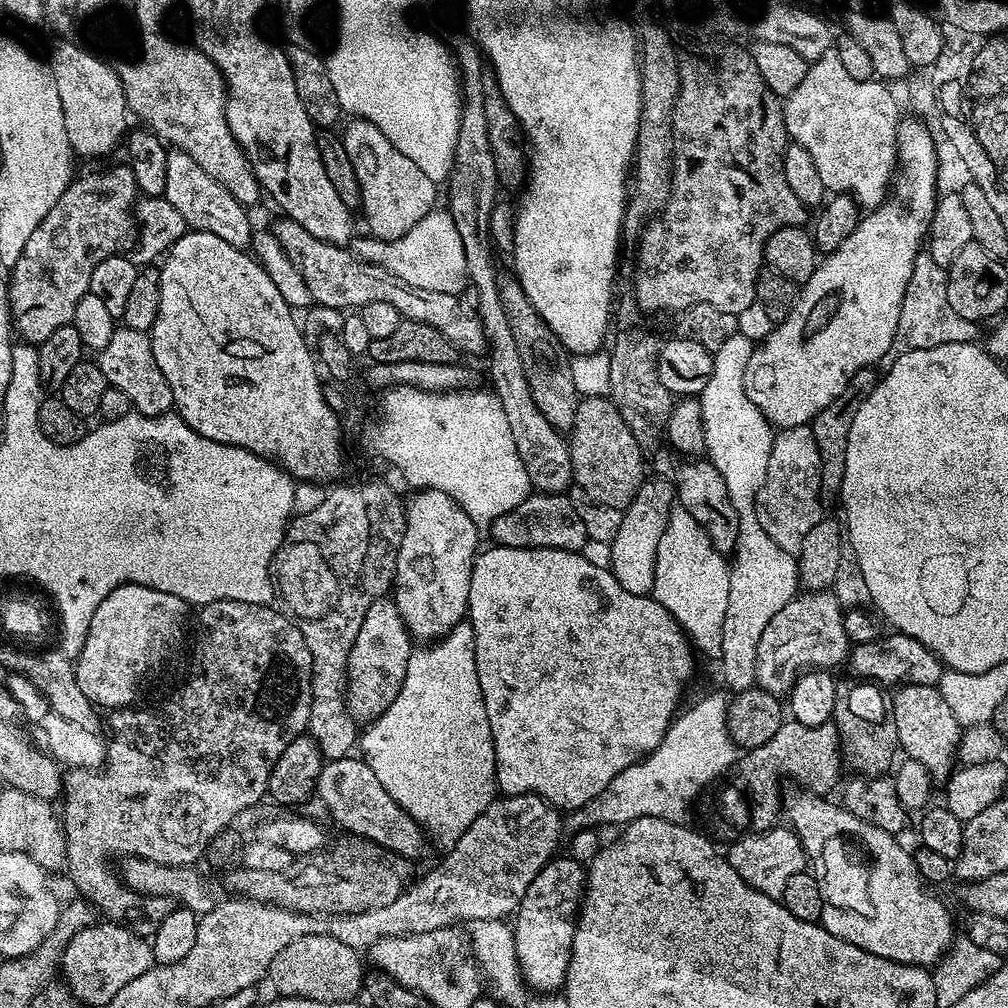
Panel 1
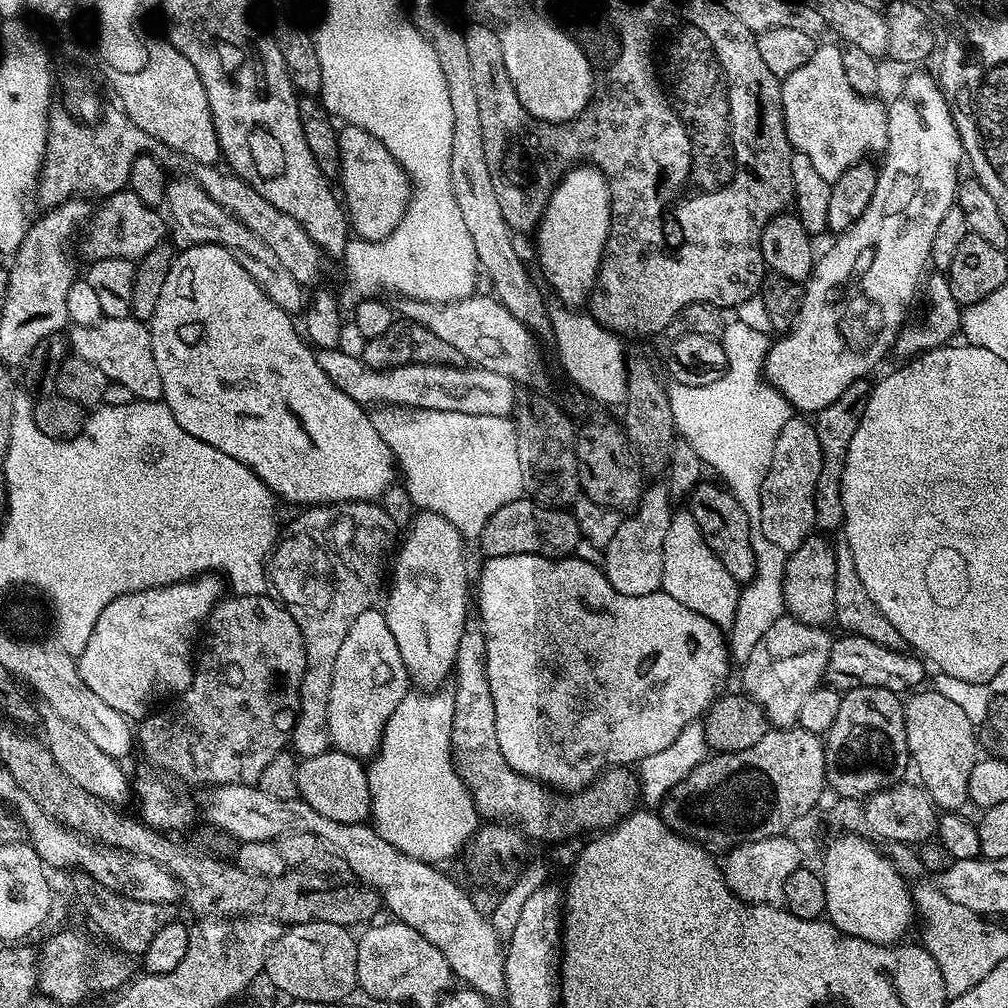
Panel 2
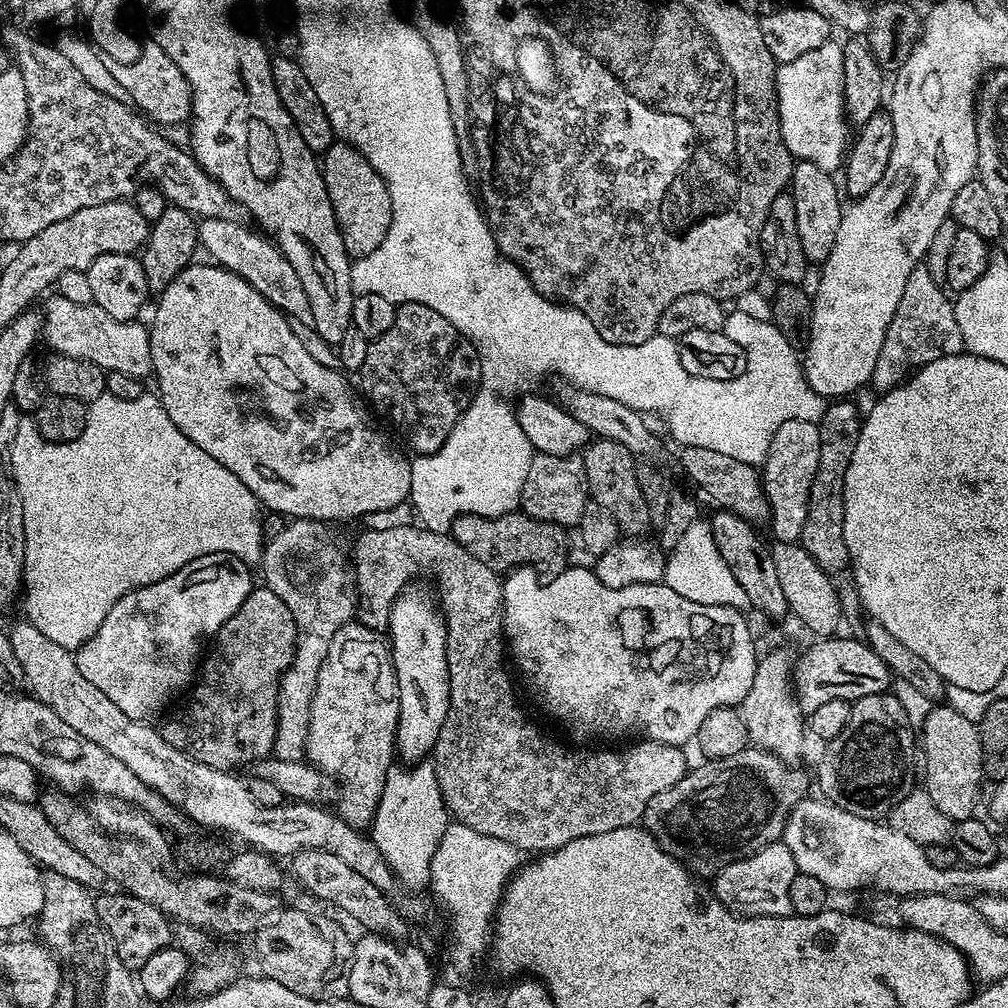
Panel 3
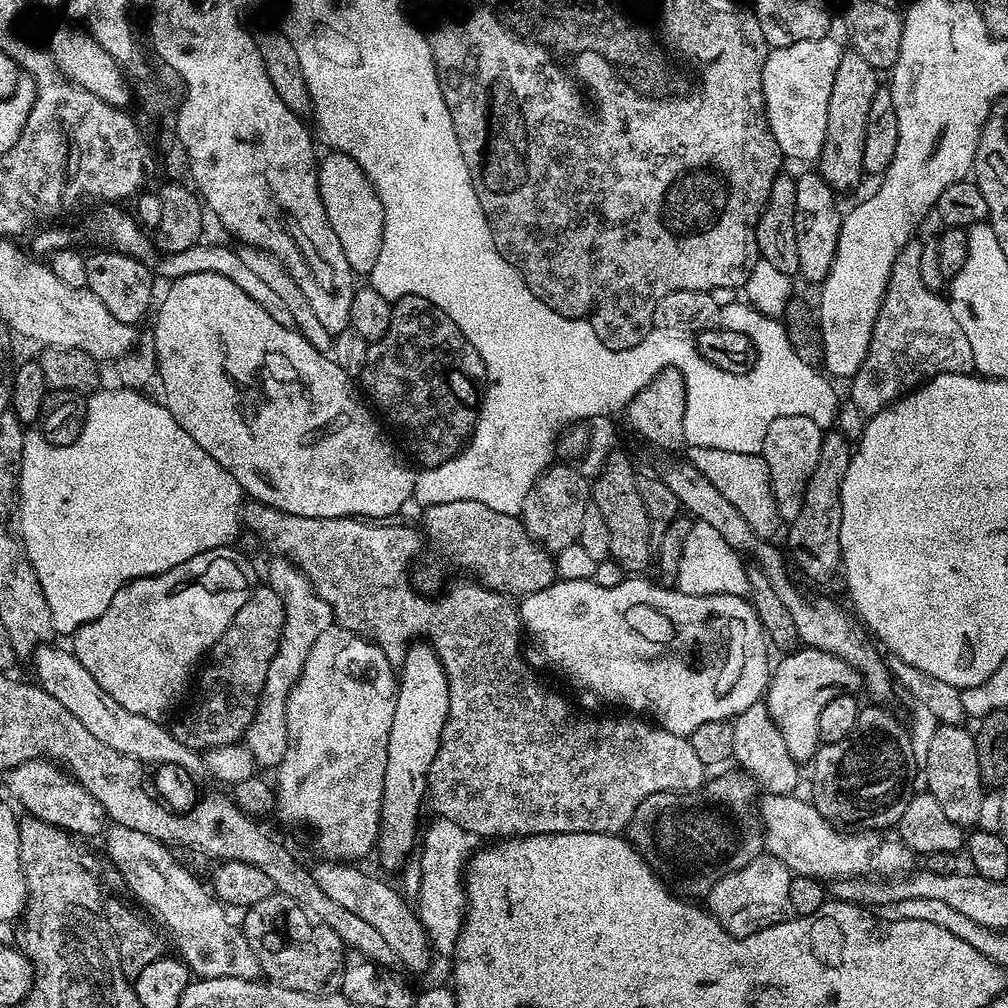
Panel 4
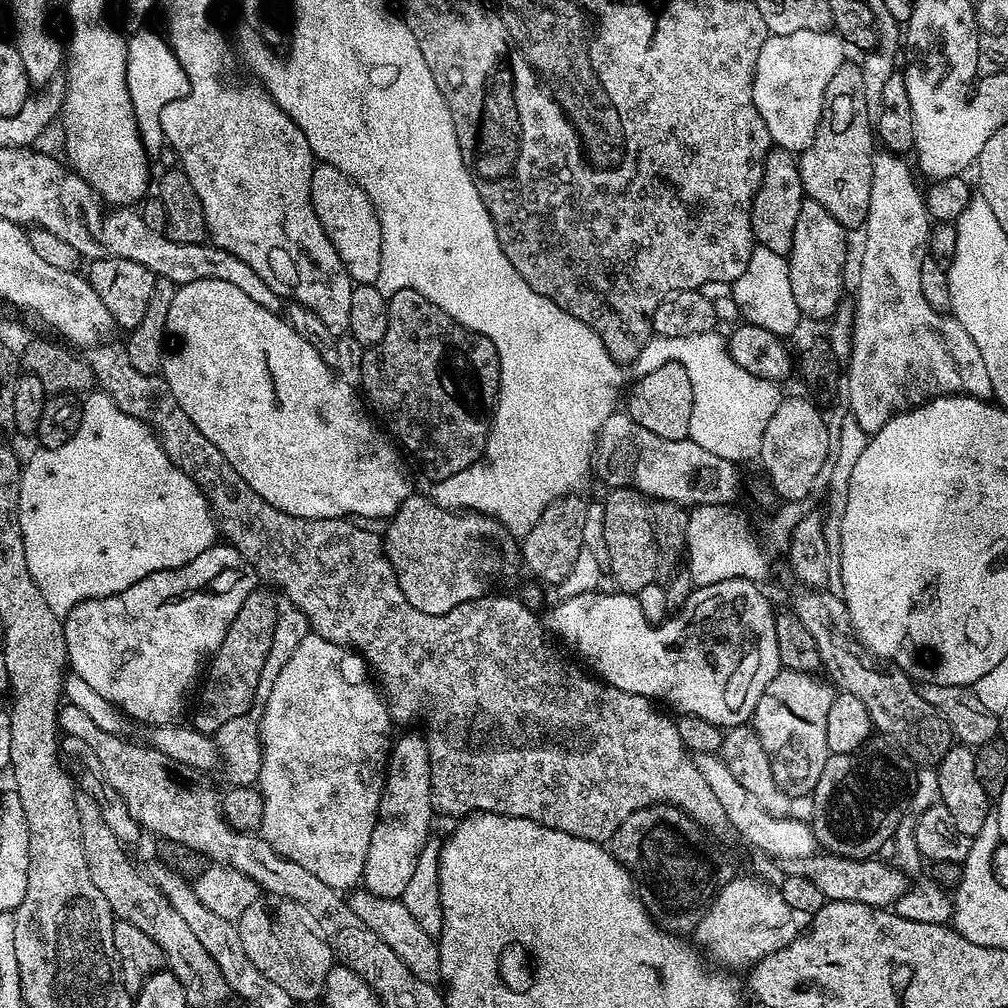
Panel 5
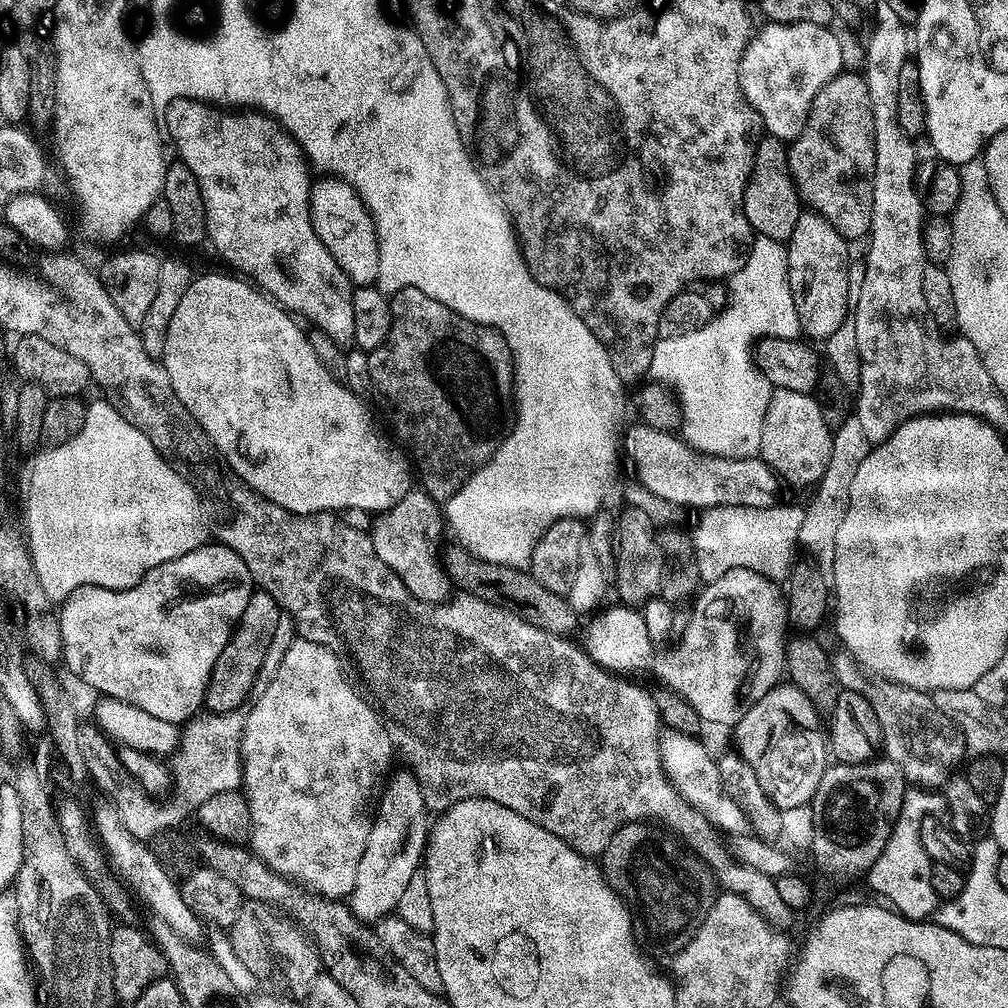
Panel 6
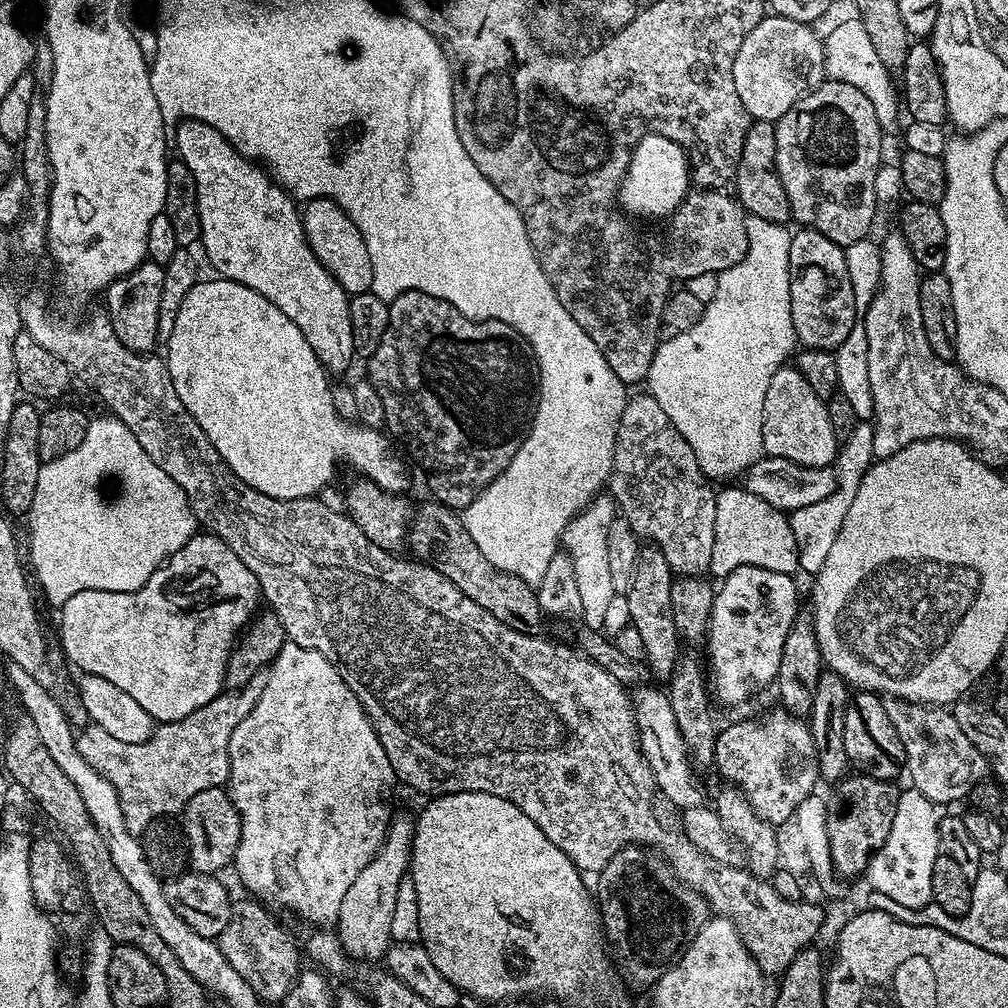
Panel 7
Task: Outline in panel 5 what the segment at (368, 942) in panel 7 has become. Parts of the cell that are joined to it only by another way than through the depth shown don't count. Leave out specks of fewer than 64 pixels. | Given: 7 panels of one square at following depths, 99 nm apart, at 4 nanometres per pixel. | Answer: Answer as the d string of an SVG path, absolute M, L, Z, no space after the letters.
M408 732L395 737L388 758L388 770L384 773L384 789L376 815L376 825L370 834L370 850L366 850L363 887L382 898L403 897L418 854L430 839L432 828L432 787L430 786L430 754L423 735Z

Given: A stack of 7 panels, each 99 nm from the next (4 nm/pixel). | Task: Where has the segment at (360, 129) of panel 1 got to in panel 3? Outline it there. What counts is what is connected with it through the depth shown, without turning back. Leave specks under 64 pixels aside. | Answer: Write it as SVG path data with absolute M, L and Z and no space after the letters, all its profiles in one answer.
M333 142L322 154L322 171L326 194L330 198L330 206L334 206L334 218L338 222L338 230L342 234L342 242L349 257L359 258L378 250L382 246L382 238L386 238L386 230L390 230L392 221L392 203L388 183L380 177L378 170L366 162L366 158L354 146L343 142Z

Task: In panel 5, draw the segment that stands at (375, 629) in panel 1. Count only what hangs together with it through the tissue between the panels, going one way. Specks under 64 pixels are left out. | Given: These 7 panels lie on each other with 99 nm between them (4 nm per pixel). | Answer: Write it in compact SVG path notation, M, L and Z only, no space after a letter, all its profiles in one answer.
M309 631L290 662L282 666L270 698L260 712L260 749L262 766L258 787L264 796L262 822L258 832L282 858L298 862L326 886L352 890L364 879L366 850L376 825L378 806L384 789L384 773L394 743L394 721L381 693L371 683L347 680L340 669L346 655L341 645L330 642L318 632Z

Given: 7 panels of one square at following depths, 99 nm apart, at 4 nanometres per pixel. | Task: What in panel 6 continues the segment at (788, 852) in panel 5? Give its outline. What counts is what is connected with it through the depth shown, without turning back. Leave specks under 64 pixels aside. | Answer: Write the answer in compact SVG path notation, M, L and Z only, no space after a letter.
M673 730L665 731L660 738L660 761L664 775L672 783L674 790L678 790L678 794L682 794L682 798L686 798L686 802L690 802L690 806L701 812L717 830L724 834L743 835L749 831L744 811L734 802L734 798L724 794L722 778L716 765L717 757L711 756L700 742L695 736Z

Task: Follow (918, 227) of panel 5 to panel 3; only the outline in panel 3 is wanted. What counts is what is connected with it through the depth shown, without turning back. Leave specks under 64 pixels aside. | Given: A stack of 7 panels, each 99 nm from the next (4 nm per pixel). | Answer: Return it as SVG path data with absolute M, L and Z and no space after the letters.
M924 263L912 271L910 278L906 278L902 302L898 302L898 310L894 310L894 318L886 330L878 362L874 362L870 384L877 388L877 393L894 390L917 368L925 368L927 364L938 362L940 358L959 356L965 351L962 330L958 330L956 306L950 296L948 300L947 295L949 293L942 285L930 278L930 270L926 270Z

